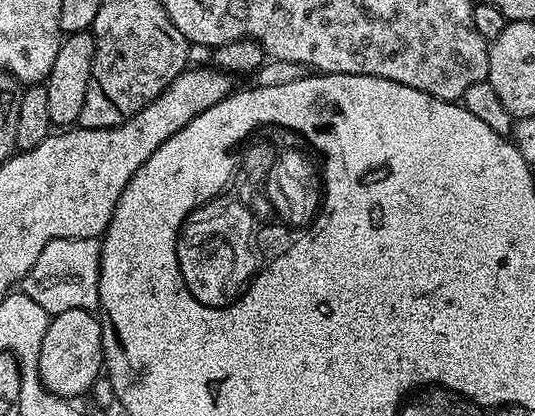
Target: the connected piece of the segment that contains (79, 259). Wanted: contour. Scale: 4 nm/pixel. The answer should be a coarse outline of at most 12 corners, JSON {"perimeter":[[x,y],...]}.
{"perimeter":[[98,238],[51,240],[21,291],[51,317],[99,306]]}

